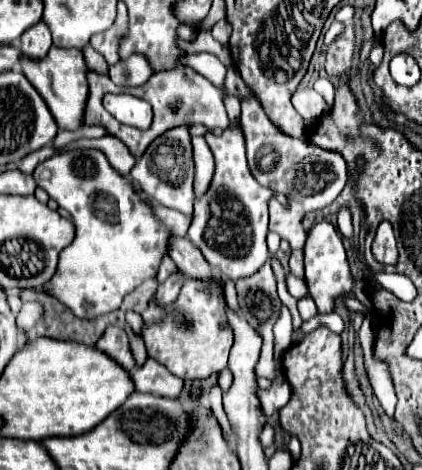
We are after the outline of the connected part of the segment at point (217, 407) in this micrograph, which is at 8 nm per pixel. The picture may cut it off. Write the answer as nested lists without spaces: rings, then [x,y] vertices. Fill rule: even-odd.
[[[218,383],[210,390],[208,398],[203,398],[201,403],[204,407],[210,409],[210,411],[214,414],[222,428],[224,437],[228,442],[231,442],[232,429],[230,427],[230,422],[224,412],[223,391],[221,388],[219,388]]]

